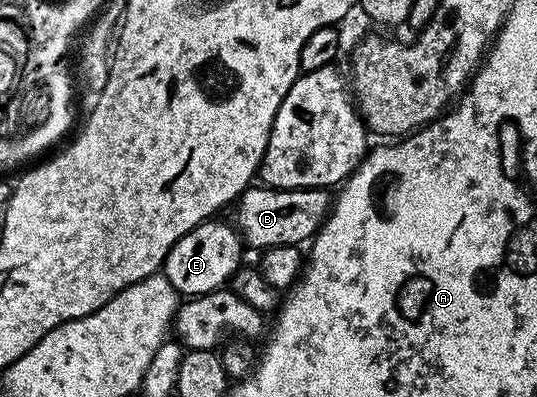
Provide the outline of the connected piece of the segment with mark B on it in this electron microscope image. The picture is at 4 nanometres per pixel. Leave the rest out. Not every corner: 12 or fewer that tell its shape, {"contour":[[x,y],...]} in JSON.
{"contour":[[252,184],[237,229],[259,252],[314,238],[332,195]]}

